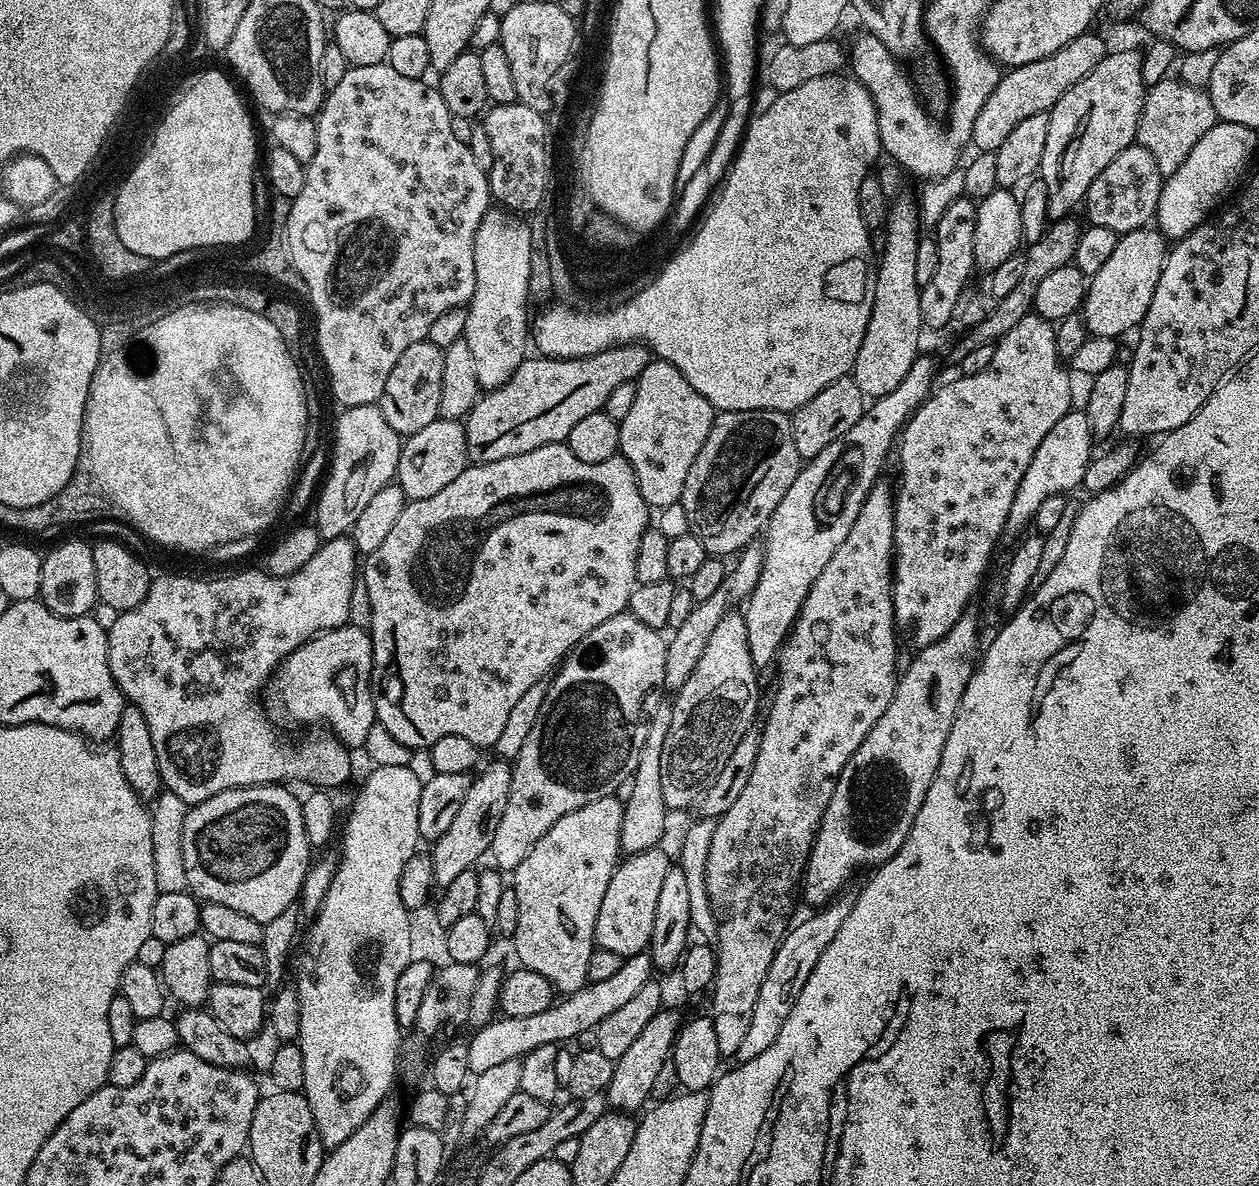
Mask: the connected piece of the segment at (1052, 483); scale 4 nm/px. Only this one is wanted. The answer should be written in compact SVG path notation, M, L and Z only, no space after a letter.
M1070 410L1062 418L1058 418L1058 422L1054 422L1053 428L1046 433L1046 438L1042 438L1042 443L1038 446L1038 450L1034 450L1034 458L1030 458L1030 466L1026 466L1026 474L1022 474L1022 482L1018 486L1018 494L1014 494L1014 502L1010 506L1010 514L1004 523L1005 529L1009 533L1023 533L1024 527L1031 525L1035 521L1038 514L1038 506L1042 506L1042 502L1046 502L1046 498L1051 496L1062 496L1072 494L1075 488L1079 489L1083 485L1086 478L1086 466L1092 460L1094 449L1092 449L1094 437L1090 430L1090 422L1086 418L1086 414L1082 410Z

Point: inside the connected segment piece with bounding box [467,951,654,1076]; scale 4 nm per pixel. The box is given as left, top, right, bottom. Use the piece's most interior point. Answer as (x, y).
(502, 1039)

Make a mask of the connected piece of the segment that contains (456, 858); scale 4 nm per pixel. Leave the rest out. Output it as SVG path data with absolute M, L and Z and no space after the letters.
M508 762L485 763L484 773L473 779L470 790L466 790L466 798L462 798L462 806L458 814L454 814L454 822L431 845L432 879L441 889L450 886L458 874L467 868L475 869L480 859L485 859L486 853L494 842L494 830L498 830L498 822L502 822L502 814L506 814L506 802L510 798L512 785L512 764Z

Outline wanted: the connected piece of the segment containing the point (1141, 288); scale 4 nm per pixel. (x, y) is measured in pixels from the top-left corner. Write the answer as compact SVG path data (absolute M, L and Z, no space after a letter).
M1155 227L1126 232L1117 239L1114 254L1088 280L1082 315L1091 335L1120 338L1131 328L1132 331L1139 329L1146 310L1150 310L1150 298L1154 298L1154 286L1158 286L1165 255L1166 237Z

